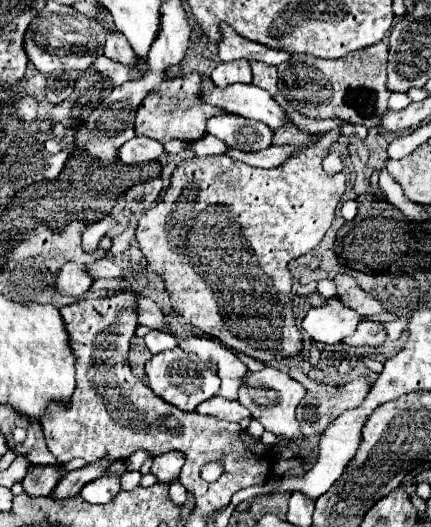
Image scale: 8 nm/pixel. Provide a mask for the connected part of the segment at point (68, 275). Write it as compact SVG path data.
M67 262L61 268L61 272L53 274L53 280L57 284L57 290L61 294L69 294L69 296L81 296L93 284L93 278L91 278L87 266L75 264L75 262Z

